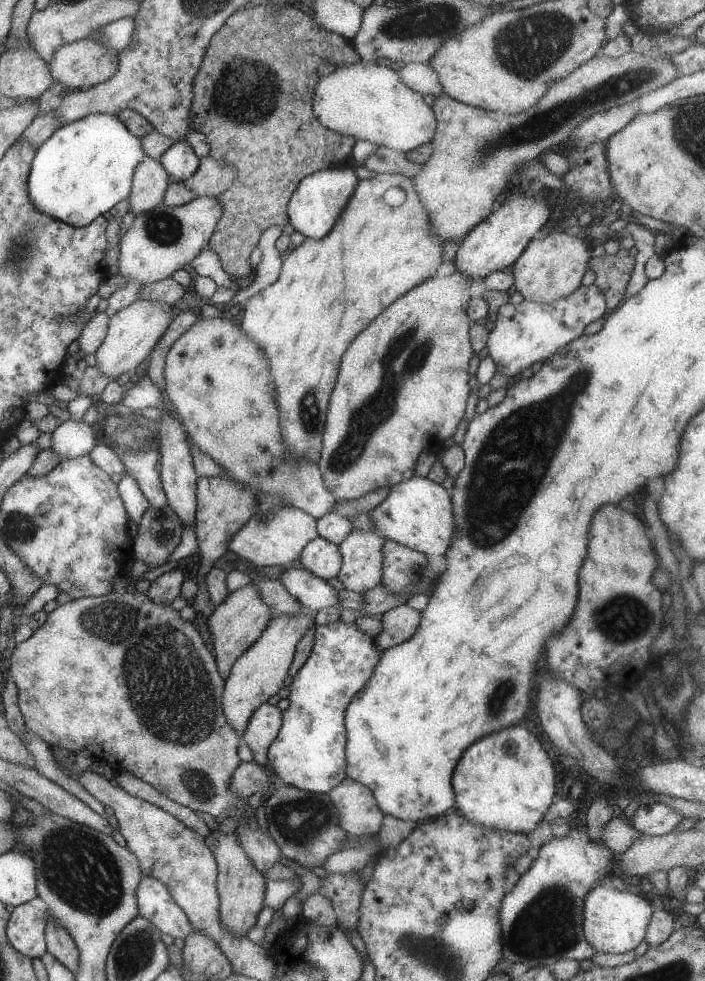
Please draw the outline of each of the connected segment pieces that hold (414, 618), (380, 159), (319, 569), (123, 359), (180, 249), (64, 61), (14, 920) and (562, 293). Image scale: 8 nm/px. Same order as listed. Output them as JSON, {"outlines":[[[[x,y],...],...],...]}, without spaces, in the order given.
{"outlines":[[[[400,605],[388,610],[379,618],[382,620],[382,632],[375,638],[380,650],[388,650],[404,640],[408,640],[420,626],[420,611],[408,605]]],[[[378,146],[377,151],[365,160],[364,166],[374,173],[396,173],[408,178],[414,178],[422,168],[422,164],[410,162],[404,153],[384,146]]],[[[318,536],[308,541],[300,554],[298,563],[318,578],[330,581],[338,576],[342,568],[340,545]]],[[[138,299],[111,316],[104,342],[96,350],[96,365],[100,372],[112,381],[119,380],[123,375],[131,375],[138,366],[150,356],[153,348],[170,326],[172,307],[156,300]]],[[[198,197],[179,207],[162,203],[135,216],[132,225],[119,242],[118,274],[108,276],[104,284],[100,285],[98,293],[101,298],[108,298],[126,282],[140,282],[145,285],[170,277],[177,270],[183,269],[207,248],[222,213],[222,204],[217,197]]],[[[86,36],[74,42],[64,44],[54,51],[52,62],[50,62],[51,75],[54,80],[62,82],[66,91],[74,89],[85,89],[102,84],[113,74],[116,74],[119,65],[119,53],[112,48],[106,48],[96,40],[94,36]]],[[[30,903],[14,907],[7,924],[7,935],[14,947],[24,956],[40,958],[47,951],[48,914]]],[[[553,231],[544,239],[532,239],[513,264],[513,290],[520,292],[524,301],[540,304],[550,304],[570,296],[580,288],[582,277],[589,269],[590,247],[578,235],[572,236],[564,232]]]]}

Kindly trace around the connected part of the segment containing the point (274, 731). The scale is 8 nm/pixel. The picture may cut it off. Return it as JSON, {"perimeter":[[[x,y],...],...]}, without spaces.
{"perimeter":[[[261,704],[250,717],[243,732],[244,742],[253,753],[253,761],[268,767],[267,752],[282,726],[283,711],[276,705]]]}

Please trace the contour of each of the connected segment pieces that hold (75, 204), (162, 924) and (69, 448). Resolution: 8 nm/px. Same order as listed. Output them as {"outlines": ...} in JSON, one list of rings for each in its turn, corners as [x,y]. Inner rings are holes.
{"outlines":[[[[108,114],[84,116],[55,130],[35,152],[29,182],[31,200],[35,202],[40,212],[54,220],[60,220],[73,227],[86,226],[94,218],[128,198],[136,166],[146,158],[146,155],[142,140],[134,136],[117,116]]],[[[143,876],[136,888],[136,896],[139,915],[152,922],[163,934],[185,941],[193,931],[190,919],[160,880]]],[[[68,419],[54,430],[51,443],[60,461],[89,455],[96,444],[94,426],[84,420]]]]}

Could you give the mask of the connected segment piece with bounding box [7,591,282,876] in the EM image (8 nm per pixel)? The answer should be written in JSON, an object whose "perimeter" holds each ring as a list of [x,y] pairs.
{"perimeter":[[[110,591],[108,594],[93,597],[87,596],[77,599],[71,599],[66,604],[58,606],[54,611],[47,614],[47,620],[42,627],[34,630],[33,634],[23,642],[16,644],[15,648],[7,652],[11,657],[11,666],[9,667],[9,677],[12,678],[18,687],[18,706],[25,726],[32,731],[35,736],[39,736],[58,753],[72,757],[76,752],[83,751],[92,754],[97,760],[105,760],[113,767],[116,773],[120,771],[131,772],[136,778],[161,792],[170,800],[182,804],[202,814],[210,814],[214,818],[218,816],[228,816],[227,818],[242,818],[242,824],[238,826],[238,840],[242,844],[246,854],[254,863],[254,866],[264,876],[269,869],[274,867],[276,862],[280,861],[281,852],[278,844],[272,840],[270,834],[260,830],[256,824],[256,815],[246,814],[248,810],[247,799],[238,796],[230,788],[232,772],[238,768],[241,760],[238,758],[238,742],[240,734],[234,732],[234,728],[228,724],[222,708],[222,693],[224,692],[225,679],[222,678],[218,668],[215,654],[210,652],[206,643],[202,639],[200,632],[194,628],[194,624],[182,619],[180,611],[173,610],[171,605],[154,604],[148,598],[146,592],[138,593],[117,593]]]}

